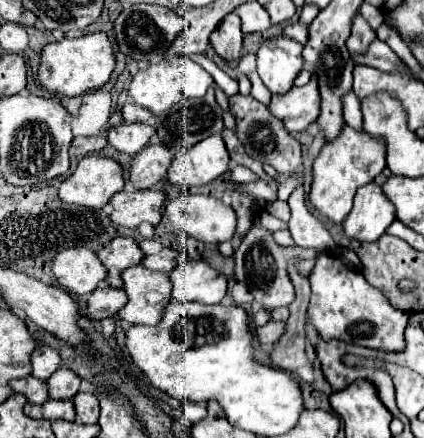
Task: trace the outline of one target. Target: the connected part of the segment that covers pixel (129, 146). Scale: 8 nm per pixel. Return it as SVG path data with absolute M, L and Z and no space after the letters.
M121 124L107 130L107 140L115 150L133 156L149 142L153 134L155 128L149 124Z

